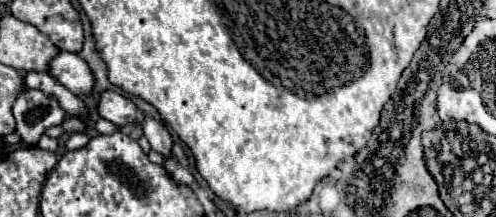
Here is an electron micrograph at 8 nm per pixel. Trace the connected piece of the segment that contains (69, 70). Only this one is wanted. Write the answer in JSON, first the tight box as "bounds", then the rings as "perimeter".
{"bounds":[49,50,93,94],"perimeter":[[[63,50],[57,52],[57,56],[49,62],[49,76],[53,76],[73,94],[91,94],[93,74],[79,54]]]}

